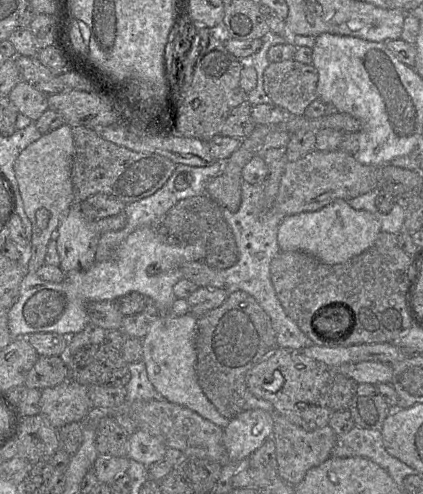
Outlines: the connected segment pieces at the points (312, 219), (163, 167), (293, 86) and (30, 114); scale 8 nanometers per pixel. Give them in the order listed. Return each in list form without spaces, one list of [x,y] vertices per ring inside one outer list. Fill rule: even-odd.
[[[338,199],[320,210],[284,217],[278,229],[278,244],[280,251],[300,251],[324,264],[336,265],[371,247],[381,231],[381,223],[372,213],[356,210],[347,200]]]
[[[71,127],[74,141],[72,183],[74,203],[81,203],[97,193],[104,193],[125,204],[153,195],[175,171],[176,164],[166,157],[129,150],[103,139],[94,129]]]
[[[295,59],[270,63],[264,71],[264,90],[272,103],[289,111],[292,116],[304,116],[306,108],[318,98],[319,75],[313,64],[303,64]]]
[[[21,80],[9,93],[18,112],[36,122],[48,109],[47,95]]]

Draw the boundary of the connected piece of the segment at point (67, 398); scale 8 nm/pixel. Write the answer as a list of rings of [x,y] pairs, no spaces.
[[[71,379],[41,390],[40,414],[56,429],[81,422],[90,409],[88,387]]]

